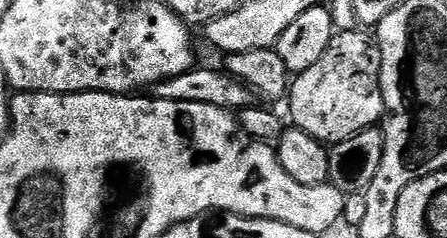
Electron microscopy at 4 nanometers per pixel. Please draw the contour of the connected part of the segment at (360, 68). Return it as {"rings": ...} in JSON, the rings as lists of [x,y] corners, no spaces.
{"rings":[[[356,29],[350,30],[349,33],[337,32],[332,38],[330,47],[326,47],[326,55],[322,55],[322,59],[318,59],[314,67],[295,74],[290,81],[286,106],[288,105],[289,111],[292,112],[291,124],[295,128],[306,131],[306,135],[324,142],[328,147],[342,143],[362,131],[379,126],[385,116],[384,96],[380,82],[382,51],[371,32]]]}

